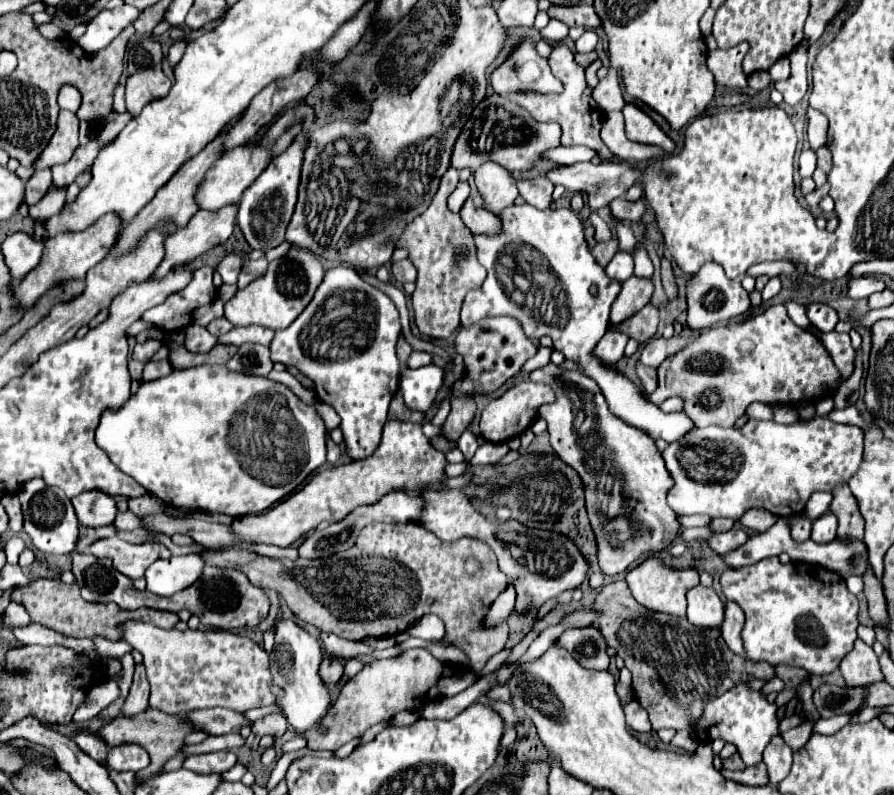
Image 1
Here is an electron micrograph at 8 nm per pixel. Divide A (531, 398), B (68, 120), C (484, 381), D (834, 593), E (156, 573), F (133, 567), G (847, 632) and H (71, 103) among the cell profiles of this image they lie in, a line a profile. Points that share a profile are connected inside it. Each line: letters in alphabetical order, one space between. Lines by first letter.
A
B
C
D G
E
F
H

